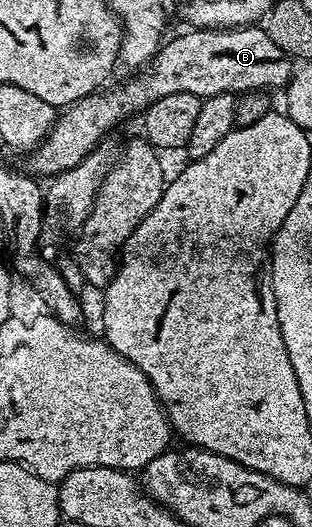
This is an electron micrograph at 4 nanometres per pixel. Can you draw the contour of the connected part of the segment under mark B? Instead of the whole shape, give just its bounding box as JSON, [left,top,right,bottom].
[28,27,295,179]

